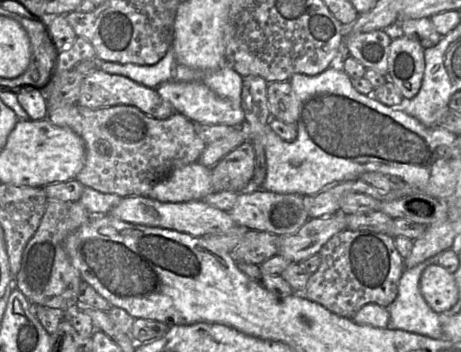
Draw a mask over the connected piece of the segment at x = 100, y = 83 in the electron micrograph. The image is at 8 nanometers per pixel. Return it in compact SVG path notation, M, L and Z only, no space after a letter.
M100 69L84 77L77 104L91 109L115 105L131 105L156 119L167 119L177 113L173 106L157 93L156 89L148 88L125 76L109 74Z

